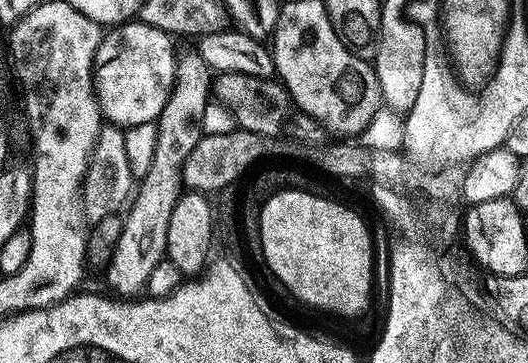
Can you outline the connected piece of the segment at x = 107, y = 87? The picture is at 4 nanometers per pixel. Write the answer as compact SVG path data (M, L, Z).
M140 20L114 25L102 37L93 57L91 87L102 115L114 127L156 123L173 85L175 49L172 40L168 33Z

